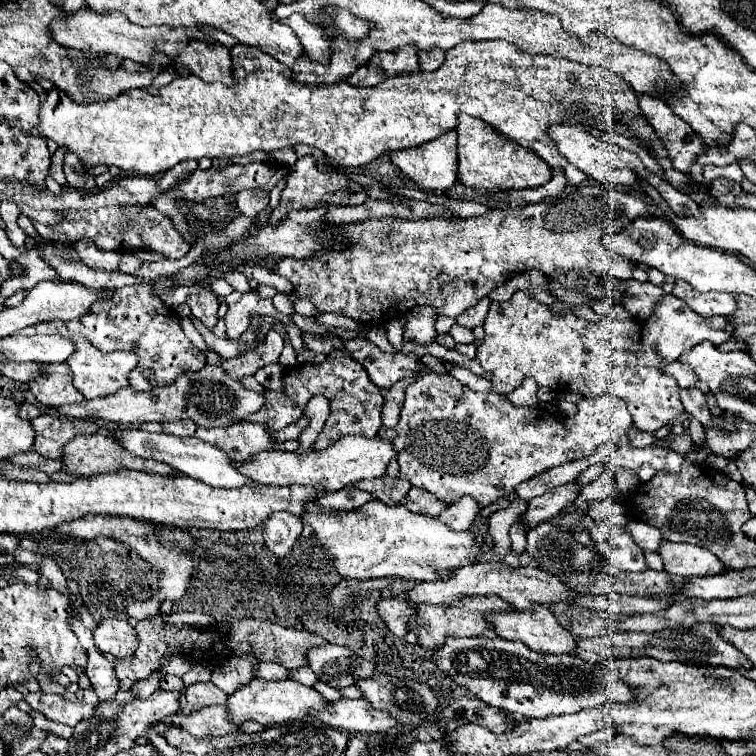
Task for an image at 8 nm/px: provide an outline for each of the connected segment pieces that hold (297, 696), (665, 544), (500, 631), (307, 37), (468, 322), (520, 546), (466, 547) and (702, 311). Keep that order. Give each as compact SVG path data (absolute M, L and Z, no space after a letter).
M252 679L246 685L240 685L232 695L226 699L226 709L230 709L230 719L236 723L242 721L256 721L264 727L272 725L282 725L294 719L302 719L308 715L308 709L328 709L326 699L322 699L320 693L316 693L312 687L306 687L298 681L282 679L282 681L262 681L262 679Z
M664 539L658 547L658 555L664 561L664 571L680 577L706 577L724 571L716 555L692 543L672 543Z
M534 605L530 611L512 609L512 611L488 613L486 621L492 625L496 635L500 635L504 639L512 639L512 641L522 641L532 651L538 651L538 653L574 653L576 637L570 635L570 631L566 631L562 625L558 625L558 621L554 619L552 611L546 605Z
M294 13L294 15L286 17L284 23L294 29L294 33L302 41L304 51L310 57L310 61L316 61L322 65L330 63L332 35L330 33L326 35L326 29L322 29L320 25L310 25L310 21L302 13Z
M480 299L474 307L470 307L468 311L464 311L462 315L458 315L456 323L462 325L462 327L466 327L466 329L474 329L476 325L484 323L488 307L490 307L490 299Z
M516 521L512 527L510 527L510 541L512 541L512 549L516 553L522 553L526 549L526 529L522 527L520 521Z
M378 500L366 503L352 513L306 513L302 521L312 525L314 537L330 549L338 573L344 579L404 577L414 581L432 581L442 571L454 571L474 561L502 561L494 545L482 543L472 531L452 531L446 523L410 513L406 507L386 507Z
M684 281L674 283L674 297L682 299L692 307L694 313L702 317L714 317L714 315L732 315L736 311L736 301L732 295L726 293L698 293L694 287L690 287Z

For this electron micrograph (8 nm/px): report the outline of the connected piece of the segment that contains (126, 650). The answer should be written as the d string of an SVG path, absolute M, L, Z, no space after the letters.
M104 619L94 629L94 643L102 653L112 653L116 657L130 657L136 651L138 637L134 629L122 619Z

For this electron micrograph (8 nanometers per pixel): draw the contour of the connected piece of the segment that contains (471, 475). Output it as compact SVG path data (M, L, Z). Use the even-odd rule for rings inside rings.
M428 371L418 375L406 389L396 425L398 435L392 441L398 451L398 477L406 479L412 487L424 487L448 505L456 503L462 495L472 495L486 507L500 497L508 497L518 483L542 471L592 455L592 451L598 451L596 445L604 449L598 455L600 461L594 465L602 464L618 445L616 465L620 467L636 471L642 463L650 463L656 471L679 473L684 457L672 449L638 449L628 443L626 415L630 415L626 403L608 395L580 399L574 417L560 411L550 413L544 407L516 407L504 395L494 391L476 393L448 373Z

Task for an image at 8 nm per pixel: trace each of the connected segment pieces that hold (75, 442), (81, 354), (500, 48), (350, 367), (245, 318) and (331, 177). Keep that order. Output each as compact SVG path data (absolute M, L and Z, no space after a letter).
M96 433L96 435L78 435L74 437L70 443L66 443L64 447L64 455L62 455L62 461L64 461L64 473L66 475L94 475L94 473L102 473L102 471L120 471L120 469L136 469L136 471L146 471L146 473L154 473L154 475L164 475L164 477L170 477L170 475L176 475L172 467L168 467L166 463L158 463L158 461L146 461L146 459L140 459L138 455L122 449L122 445L110 437L110 435L104 435L104 433Z
M80 334L72 336L71 340L75 342L76 350L66 360L66 363L70 365L70 373L72 373L74 387L76 387L86 399L106 397L106 395L112 395L114 391L118 391L120 387L126 387L126 385L128 385L128 373L138 365L138 357L136 357L134 353L126 353L126 351L104 353L104 351L94 347Z
M464 41L464 43L458 43L456 47L452 47L452 49L446 53L446 61L442 63L442 67L440 67L438 71L434 71L434 73L422 73L422 71L418 71L418 73L410 73L410 75L388 77L386 81L382 81L382 83L376 85L376 87L352 87L352 85L348 85L346 81L320 83L320 85L310 83L310 87L308 87L308 85L304 85L306 81L300 79L300 73L294 73L292 69L288 69L288 67L284 67L282 63L274 61L270 55L262 53L260 49L254 49L254 47L248 47L248 45L234 45L234 47L230 49L230 55L232 55L232 71L234 71L234 77L236 77L236 83L234 83L232 87L226 87L226 85L222 85L222 83L204 83L200 77L188 75L188 77L178 77L178 79L174 79L174 83L168 83L166 87L160 87L160 93L158 93L158 95L150 95L150 93L144 93L144 91L140 91L140 89L130 89L130 91L124 91L122 95L118 95L118 97L114 97L114 99L100 99L100 101L96 101L96 99L94 99L94 101L86 99L84 103L72 101L72 99L70 99L68 95L64 95L60 89L50 89L50 91L46 91L46 99L40 103L40 123L34 127L32 135L42 137L42 139L52 139L58 147L64 147L66 151L74 153L74 155L80 159L80 163L82 163L84 167L92 167L92 165L102 165L102 163L106 163L106 165L116 165L116 167L120 167L122 171L132 171L132 173L136 173L136 175L146 175L146 177L154 177L154 175L158 175L158 173L164 173L164 171L172 169L176 163L186 161L186 159L200 159L200 157L216 159L216 157L222 157L222 155L234 157L234 155L250 155L250 153L254 153L254 151L272 153L272 151L278 151L278 149L284 149L284 147L294 147L294 145L298 145L298 143L304 143L304 145L310 145L310 147L320 149L322 153L326 153L328 161L334 163L336 167L358 167L358 165L366 165L366 163L374 161L376 157L380 157L380 155L386 153L386 151L410 149L410 147L418 147L418 145L422 145L422 143L426 143L426 141L432 141L434 137L438 137L438 135L442 135L442 133L454 129L454 127L456 127L456 117L458 117L460 113L466 113L466 115L472 115L472 117L478 117L478 119L490 123L496 131L500 131L502 135L510 137L510 139L516 141L520 147L534 151L534 153L540 155L540 159L544 159L554 171L562 171L564 177L568 179L568 183L578 185L578 183L586 181L588 175L586 175L584 171L576 169L574 165L570 165L570 163L566 161L566 157L560 155L560 153L556 151L556 143L548 137L548 129L550 129L552 125L566 125L566 123L578 125L578 121L574 121L574 115L580 111L580 105L584 103L584 113L588 115L588 119L602 121L602 119L606 117L606 119L618 121L620 125L624 125L624 127L630 131L630 135L634 137L634 141L636 141L638 145L648 147L650 153L652 153L652 157L656 155L656 163L660 165L660 169L662 169L666 181L668 181L674 189L686 191L686 185L692 185L690 181L694 181L694 185L696 185L696 181L702 181L702 175L694 175L694 173L690 173L690 171L688 171L688 175L686 175L686 173L676 173L676 169L672 167L670 159L666 157L666 149L664 149L662 141L656 139L656 137L652 137L654 131L652 131L650 123L646 123L646 117L642 115L642 111L640 111L640 107L638 107L638 95L636 95L634 89L632 89L628 83L624 83L620 77L596 73L596 67L578 65L578 63L566 61L566 59L562 59L562 57L552 57L552 55L550 55L550 57L546 57L546 55L534 55L534 57L532 57L532 55L526 55L526 53L518 51L518 49L516 49L514 45L510 45L508 41Z
M332 351L324 363L304 363L292 367L286 373L284 381L286 385L282 385L282 391L264 391L266 407L262 407L262 411L256 411L254 415L248 415L244 421L266 423L266 427L270 427L270 433L276 433L278 429L300 419L308 399L322 393L330 399L330 415L314 443L314 449L326 449L330 443L338 441L344 435L362 435L368 439L378 435L382 427L380 411L384 407L384 397L380 389L370 381L364 367L342 351Z
M248 291L240 297L238 303L234 303L232 307L228 307L228 313L224 317L226 321L226 333L228 333L228 339L232 341L238 341L238 337L250 327L250 319L254 315L269 315L278 318L281 322L287 324L294 324L289 316L285 316L272 305L272 299L260 299L256 291Z
M306 155L306 157L298 159L298 163L292 167L292 175L288 177L288 183L282 191L282 201L270 215L270 225L276 225L292 209L314 207L314 205L338 205L338 207L350 205L352 207L352 205L362 205L366 199L368 199L368 195L362 185L352 183L344 175L338 175L338 173L320 173L316 169L316 159Z

